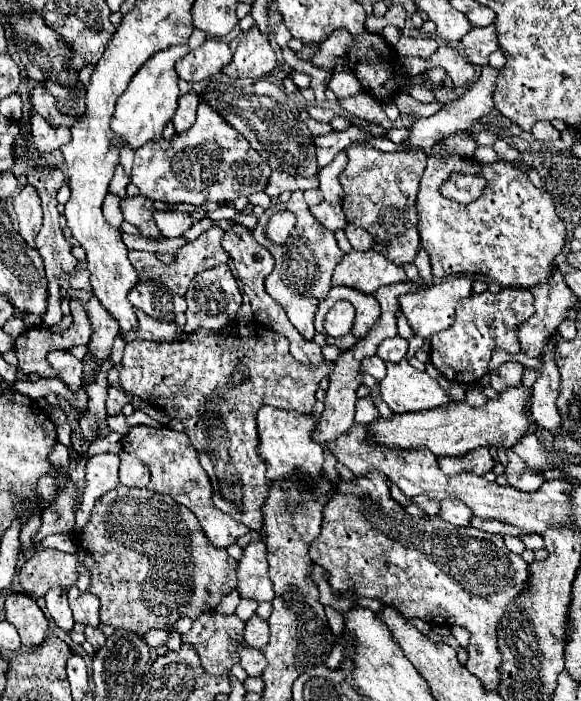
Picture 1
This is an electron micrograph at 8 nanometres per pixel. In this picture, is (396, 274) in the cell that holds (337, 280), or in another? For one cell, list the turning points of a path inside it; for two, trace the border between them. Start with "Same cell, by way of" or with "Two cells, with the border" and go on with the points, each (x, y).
Same cell, by way of (381, 274)

